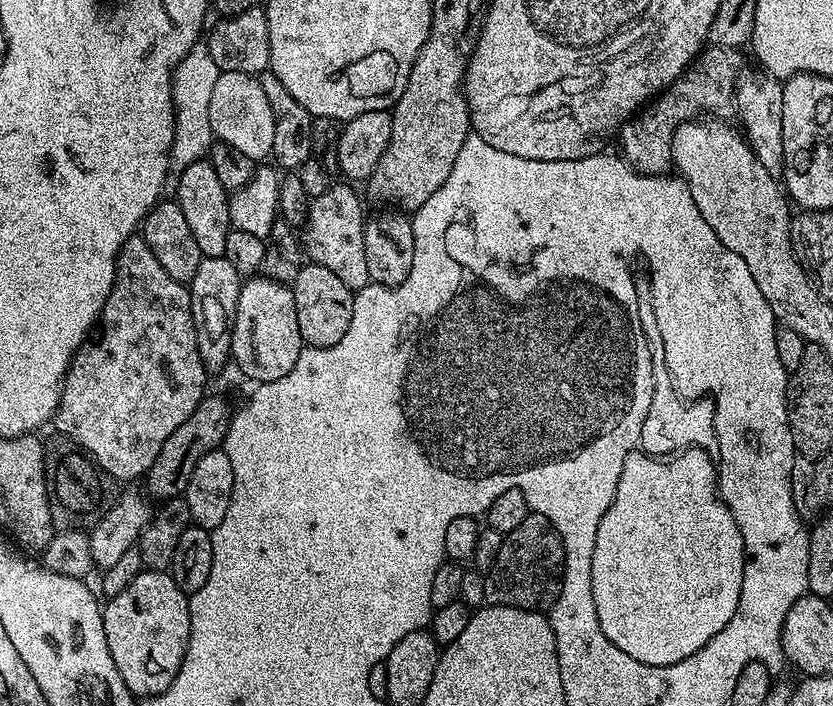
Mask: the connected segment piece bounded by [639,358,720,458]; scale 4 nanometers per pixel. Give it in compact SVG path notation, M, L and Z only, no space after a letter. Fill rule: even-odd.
M653 359L652 401L640 431L639 447L647 452L649 456L657 458L667 457L677 450L686 448L702 448L709 456L719 457L718 438L714 426L715 403L708 398L692 398L689 399L690 402L687 404L686 401L680 400L679 395L681 396L681 393L678 391L676 384L673 383L673 378L663 359Z

